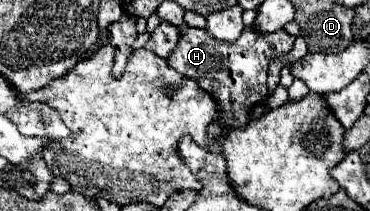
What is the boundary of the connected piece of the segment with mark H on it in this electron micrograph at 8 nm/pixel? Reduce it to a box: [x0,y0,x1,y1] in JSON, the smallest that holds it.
[168,27,296,143]

